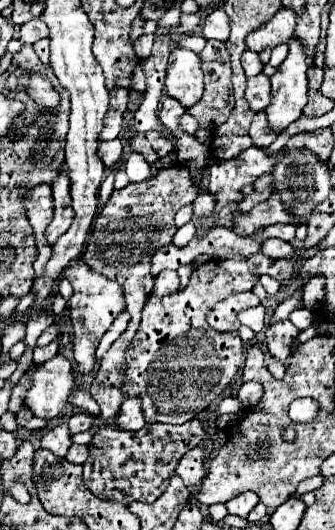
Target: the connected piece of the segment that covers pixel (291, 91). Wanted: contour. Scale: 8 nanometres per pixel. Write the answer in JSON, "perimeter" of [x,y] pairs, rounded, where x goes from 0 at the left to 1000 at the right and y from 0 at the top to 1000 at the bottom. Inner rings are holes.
{"perimeter":[[[863,72],[857,79],[863,102],[827,136],[809,143],[809,200],[791,208],[803,223],[803,238],[821,249],[857,242],[875,226],[899,219],[904,200],[916,196],[916,132],[922,106],[910,102],[910,87],[887,79],[887,72]]]}

